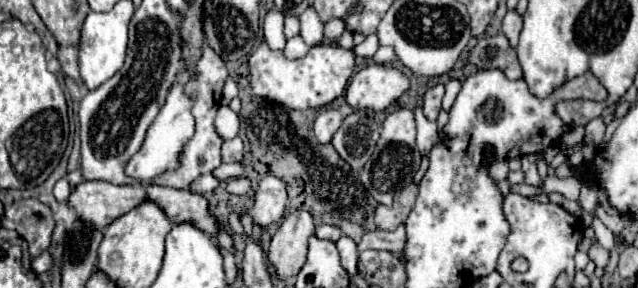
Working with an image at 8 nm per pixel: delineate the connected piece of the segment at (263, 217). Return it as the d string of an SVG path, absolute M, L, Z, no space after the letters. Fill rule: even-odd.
M266 174L254 190L254 204L250 206L248 214L254 226L268 228L270 224L278 224L284 218L286 204L288 204L286 184L280 178Z

